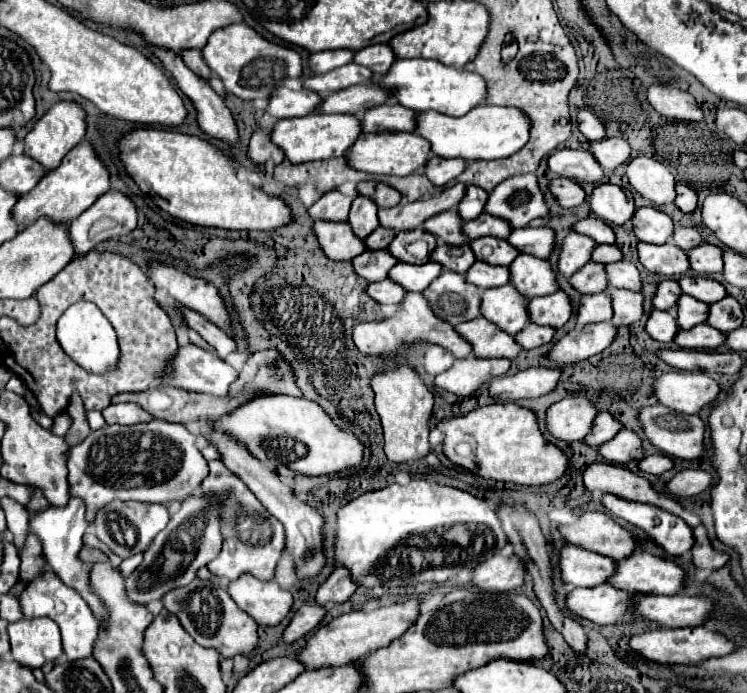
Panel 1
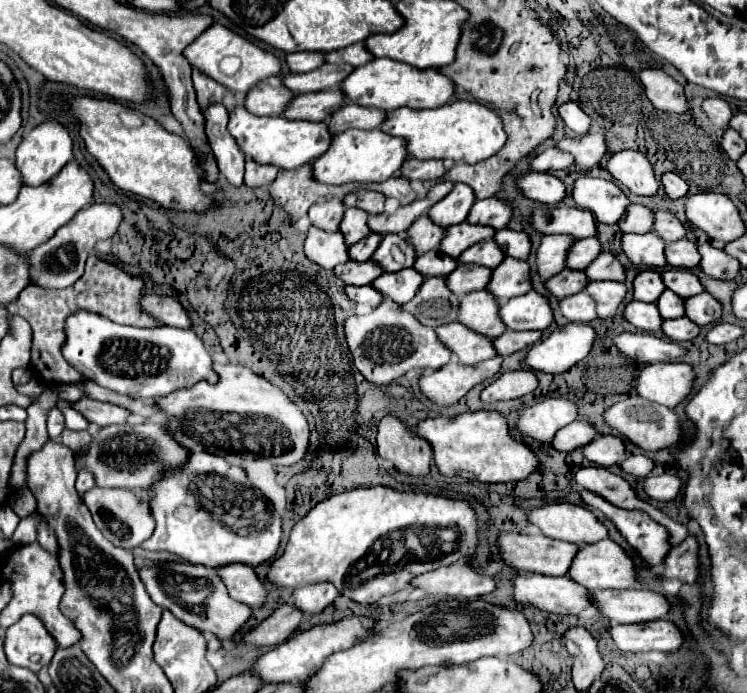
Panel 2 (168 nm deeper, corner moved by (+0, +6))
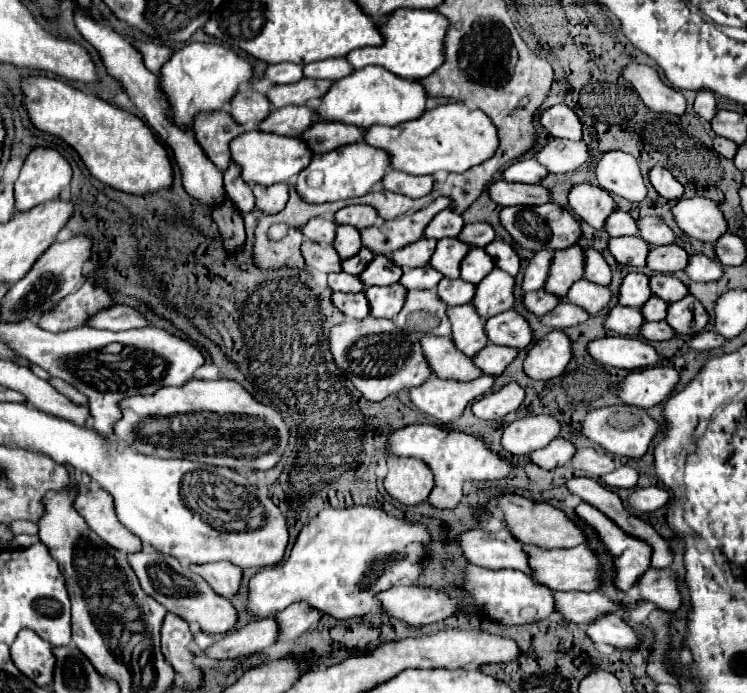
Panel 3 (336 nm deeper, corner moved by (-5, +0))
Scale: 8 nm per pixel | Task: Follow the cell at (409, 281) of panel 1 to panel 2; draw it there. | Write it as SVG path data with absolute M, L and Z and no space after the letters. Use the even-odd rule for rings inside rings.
M411 267L411 269L397 271L397 273L383 273L371 285L375 289L383 291L383 297L393 299L395 303L403 305L403 303L407 303L407 301L411 301L415 297L421 283L423 283L423 275L417 273Z

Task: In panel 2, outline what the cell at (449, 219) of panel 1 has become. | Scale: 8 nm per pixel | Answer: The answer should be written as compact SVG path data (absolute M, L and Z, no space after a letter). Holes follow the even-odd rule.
M423 215L407 229L405 235L407 235L407 243L411 243L411 247L415 247L415 253L423 255L423 253L439 247L441 239L445 235L445 229L437 227L435 223L431 223L431 219L427 215Z

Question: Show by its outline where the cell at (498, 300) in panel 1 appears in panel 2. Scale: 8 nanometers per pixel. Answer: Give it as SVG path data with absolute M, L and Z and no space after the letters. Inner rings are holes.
M485 289L461 297L457 321L463 323L467 329L491 339L505 333L505 325L499 319L499 301L493 299L493 295Z

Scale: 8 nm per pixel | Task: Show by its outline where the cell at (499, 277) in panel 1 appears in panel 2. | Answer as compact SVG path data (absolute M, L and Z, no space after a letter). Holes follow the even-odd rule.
M459 265L451 275L447 275L447 287L455 295L465 295L477 289L483 289L487 285L487 279L491 277L491 269L479 267L479 265Z

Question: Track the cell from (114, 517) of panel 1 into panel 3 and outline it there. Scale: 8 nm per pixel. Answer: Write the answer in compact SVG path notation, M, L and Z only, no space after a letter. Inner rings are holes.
M100 487L82 491L76 501L76 509L88 521L90 529L96 531L108 545L120 549L124 553L138 553L142 549L140 537L128 531L116 517L112 495Z

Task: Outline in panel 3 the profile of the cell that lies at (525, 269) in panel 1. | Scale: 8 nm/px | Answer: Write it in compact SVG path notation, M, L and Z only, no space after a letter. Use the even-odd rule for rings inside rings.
M498 267L492 269L492 273L478 283L476 301L472 303L484 319L510 311L514 307L514 277Z

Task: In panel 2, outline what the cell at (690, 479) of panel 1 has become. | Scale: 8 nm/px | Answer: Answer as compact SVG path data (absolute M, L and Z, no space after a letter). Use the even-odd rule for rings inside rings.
M659 475L659 477L647 477L643 483L645 493L651 499L657 501L671 501L677 497L679 489L681 489L681 479L675 475Z

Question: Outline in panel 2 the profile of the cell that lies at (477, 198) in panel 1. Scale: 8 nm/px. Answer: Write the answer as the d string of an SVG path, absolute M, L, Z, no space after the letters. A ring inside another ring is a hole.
M457 183L445 199L441 199L439 203L435 203L429 209L427 217L431 217L431 221L435 221L435 225L441 225L447 229L447 227L463 223L467 219L467 213L471 209L473 201L475 201L473 189L463 183Z

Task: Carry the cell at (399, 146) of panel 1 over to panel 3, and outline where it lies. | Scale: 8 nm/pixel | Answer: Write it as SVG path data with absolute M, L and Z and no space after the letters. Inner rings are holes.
M358 141L344 145L342 149L316 155L312 163L300 171L296 191L308 203L326 203L326 201L362 197L370 193L384 179L388 169L390 169L390 157L388 153L384 153L384 149L372 149L372 145L364 145L364 141Z

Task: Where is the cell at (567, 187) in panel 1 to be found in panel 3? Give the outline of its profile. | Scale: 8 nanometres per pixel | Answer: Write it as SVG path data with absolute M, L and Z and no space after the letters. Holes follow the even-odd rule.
M496 181L490 185L490 197L502 205L540 205L550 203L552 193L542 185L528 185L528 183L510 183L510 181Z

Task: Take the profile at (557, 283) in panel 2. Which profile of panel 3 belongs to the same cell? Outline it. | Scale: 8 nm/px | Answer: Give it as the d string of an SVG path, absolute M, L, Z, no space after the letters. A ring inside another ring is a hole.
M538 289L532 293L524 295L524 305L528 307L528 311L536 313L536 315L546 315L550 313L558 303L562 303L562 297L548 293L546 289Z

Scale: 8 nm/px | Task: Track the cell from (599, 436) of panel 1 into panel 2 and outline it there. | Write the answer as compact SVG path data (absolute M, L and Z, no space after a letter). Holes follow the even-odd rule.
M573 421L555 433L555 439L551 439L551 447L555 451L569 453L573 449L581 449L583 445L587 445L593 439L593 435L595 435L593 425L589 425L585 421Z

